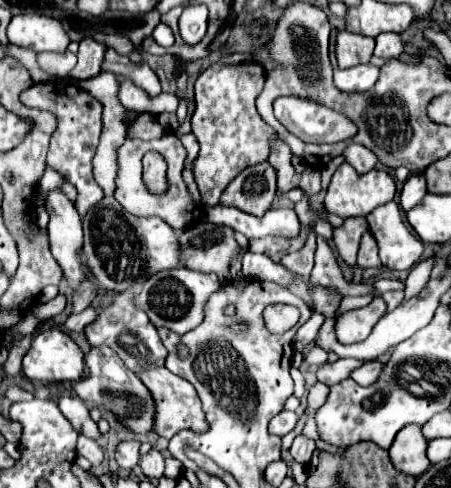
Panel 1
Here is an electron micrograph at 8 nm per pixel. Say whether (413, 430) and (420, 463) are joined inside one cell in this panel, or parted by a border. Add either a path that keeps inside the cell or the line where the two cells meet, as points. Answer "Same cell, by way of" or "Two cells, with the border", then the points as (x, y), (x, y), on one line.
Same cell, by way of (412, 447)

